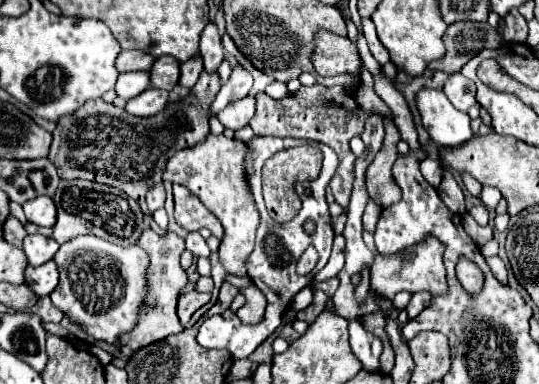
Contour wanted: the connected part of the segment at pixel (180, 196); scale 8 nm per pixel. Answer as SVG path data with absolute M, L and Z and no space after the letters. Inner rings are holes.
M179 184L173 186L173 196L177 224L181 224L187 232L209 228L217 238L221 238L221 222L201 204L199 198L191 196L191 192Z

